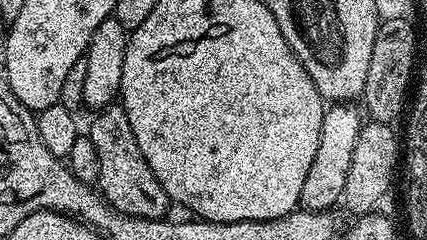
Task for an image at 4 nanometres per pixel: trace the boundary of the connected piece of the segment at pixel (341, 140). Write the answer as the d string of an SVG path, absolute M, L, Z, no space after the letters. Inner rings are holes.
M334 103L323 112L316 159L312 159L312 167L308 167L308 176L304 178L304 187L300 187L298 204L301 208L324 213L333 210L333 205L342 201L344 183L348 183L348 167L352 164L352 151L356 151L356 139L364 124L363 114L358 114L354 107L350 103Z

